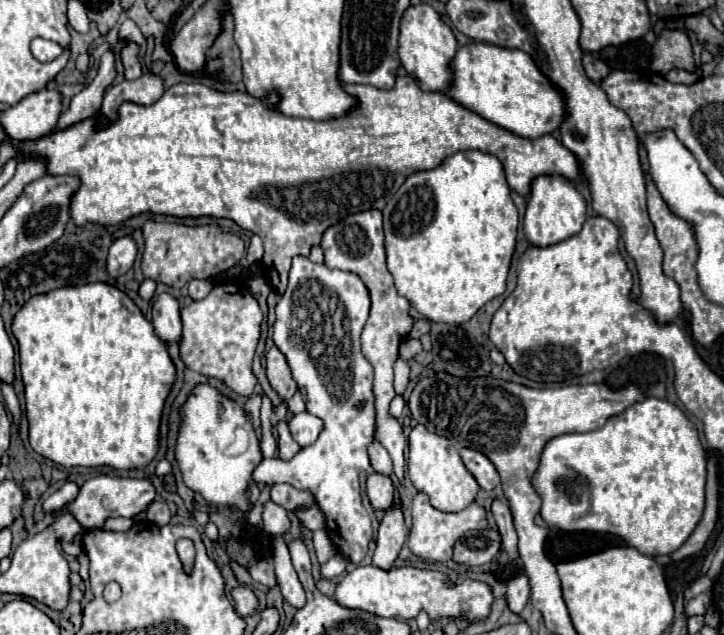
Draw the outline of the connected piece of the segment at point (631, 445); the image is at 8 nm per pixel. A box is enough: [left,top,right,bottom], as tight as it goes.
[533,397,705,557]

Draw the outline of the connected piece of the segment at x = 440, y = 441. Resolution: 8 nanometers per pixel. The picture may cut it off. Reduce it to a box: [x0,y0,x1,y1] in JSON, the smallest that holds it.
[407,425,479,513]

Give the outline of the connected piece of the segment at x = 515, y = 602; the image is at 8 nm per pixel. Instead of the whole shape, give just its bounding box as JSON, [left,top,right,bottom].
[507,575,529,613]

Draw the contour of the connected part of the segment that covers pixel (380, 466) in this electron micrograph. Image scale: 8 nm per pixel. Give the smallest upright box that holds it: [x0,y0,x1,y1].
[369,439,393,475]

